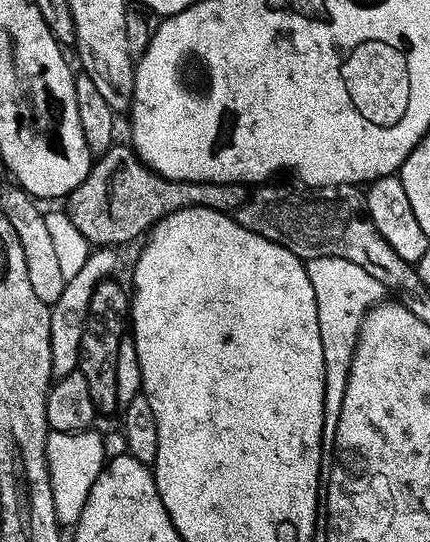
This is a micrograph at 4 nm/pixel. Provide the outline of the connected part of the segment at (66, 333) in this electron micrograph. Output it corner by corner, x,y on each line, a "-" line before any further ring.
100,247
92,250
91,256
81,265
72,279
66,280
61,289
61,297
55,303
50,304
49,310
49,353
51,354
52,376
68,375
79,366
79,346
87,320
89,309
89,297
93,297
93,289
100,280
108,278
115,267
116,252
109,247

